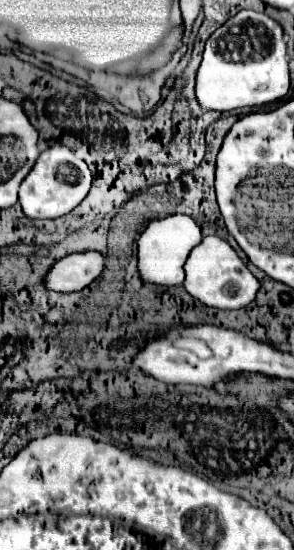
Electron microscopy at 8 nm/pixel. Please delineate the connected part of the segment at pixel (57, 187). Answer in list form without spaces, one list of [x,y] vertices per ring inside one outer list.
[[[52,146],[38,156],[34,170],[30,170],[30,174],[22,180],[20,206],[22,206],[24,214],[32,220],[60,218],[60,216],[72,212],[86,198],[86,194],[90,192],[90,184],[92,184],[92,172],[90,172],[88,164],[84,160],[76,158],[76,154],[70,148]]]

